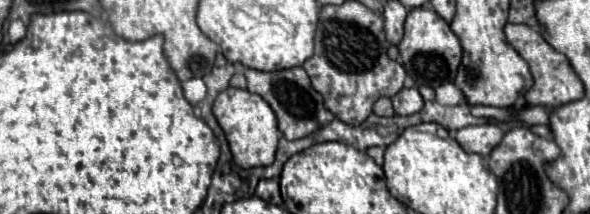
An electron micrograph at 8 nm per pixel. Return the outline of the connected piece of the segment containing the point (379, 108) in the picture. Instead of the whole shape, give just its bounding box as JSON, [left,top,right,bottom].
[374,98,394,116]

